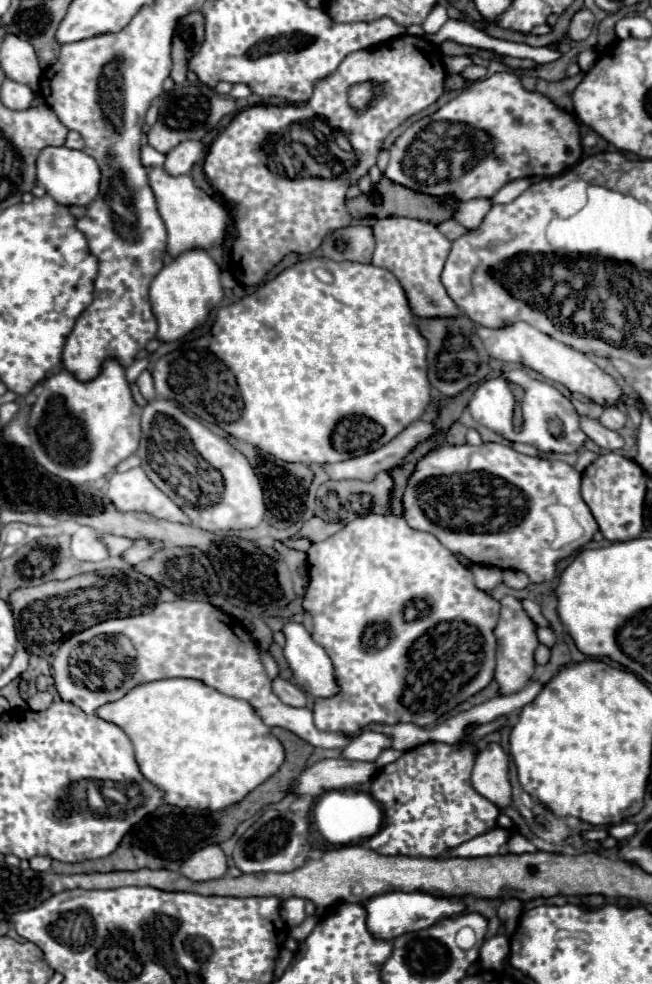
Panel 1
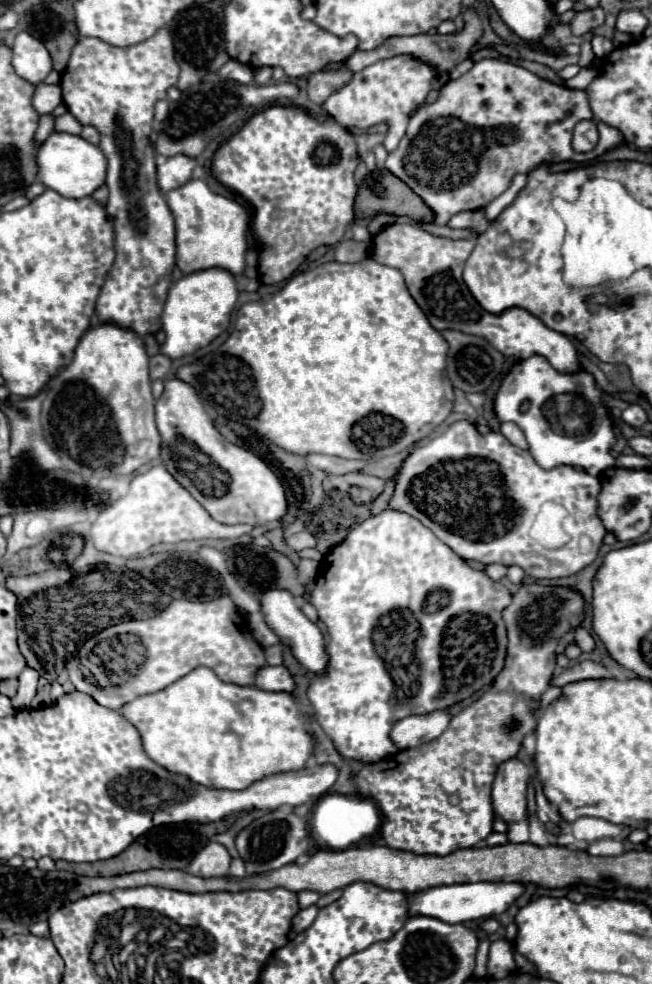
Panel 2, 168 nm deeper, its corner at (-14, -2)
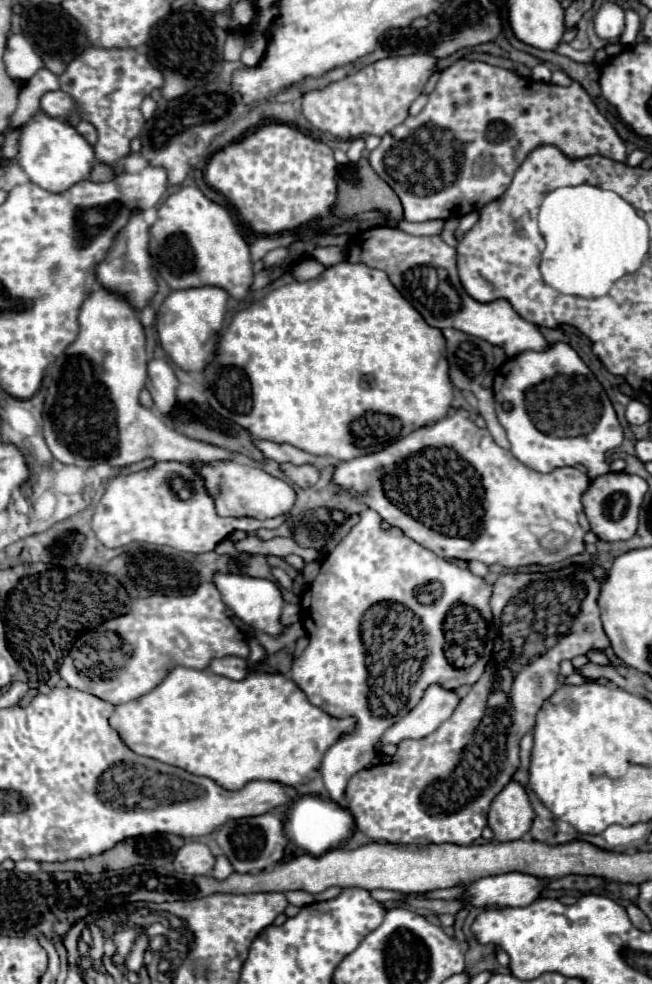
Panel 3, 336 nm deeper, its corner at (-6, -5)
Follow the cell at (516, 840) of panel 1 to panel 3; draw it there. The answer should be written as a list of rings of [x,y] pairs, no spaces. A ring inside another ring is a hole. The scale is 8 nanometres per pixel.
[[[510,782],[498,798],[494,798],[488,812],[488,826],[494,832],[494,840],[510,842],[520,840],[532,826],[534,810],[530,806],[524,786]]]

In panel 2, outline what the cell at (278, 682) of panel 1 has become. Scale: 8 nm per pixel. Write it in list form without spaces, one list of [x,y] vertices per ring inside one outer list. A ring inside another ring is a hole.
[[[284,665],[264,667],[262,671],[258,671],[256,685],[260,689],[272,691],[272,693],[290,693],[290,695],[294,695],[294,691],[296,691],[294,677],[288,673],[288,669]]]

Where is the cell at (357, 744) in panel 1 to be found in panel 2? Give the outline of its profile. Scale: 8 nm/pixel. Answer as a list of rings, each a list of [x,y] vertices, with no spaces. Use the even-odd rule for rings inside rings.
[[[436,711],[434,715],[410,715],[392,727],[390,739],[400,751],[418,747],[430,739],[436,739],[448,727],[448,723],[448,711]]]

